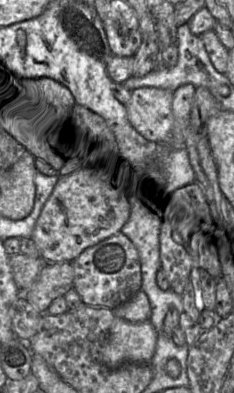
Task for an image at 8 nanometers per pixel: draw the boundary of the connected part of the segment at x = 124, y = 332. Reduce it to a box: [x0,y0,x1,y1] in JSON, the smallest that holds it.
[100,317,157,369]

